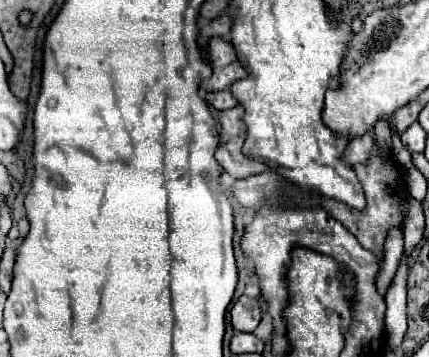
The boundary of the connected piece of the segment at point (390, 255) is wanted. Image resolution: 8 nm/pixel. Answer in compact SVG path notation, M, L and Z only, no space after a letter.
M390 227L384 241L384 267L378 275L378 291L384 295L404 253L404 233L400 227Z

